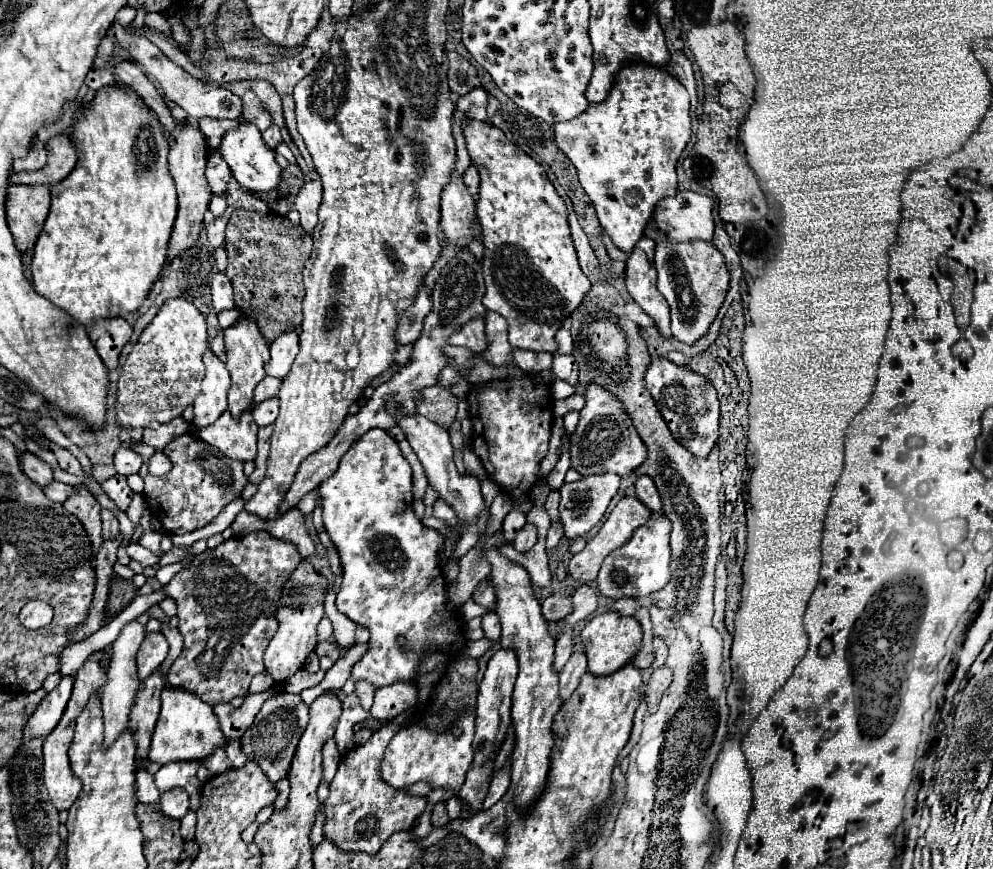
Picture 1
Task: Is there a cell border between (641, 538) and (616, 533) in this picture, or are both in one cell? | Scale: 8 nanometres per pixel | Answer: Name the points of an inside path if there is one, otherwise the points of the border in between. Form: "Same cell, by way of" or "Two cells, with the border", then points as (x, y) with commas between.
Two cells, with the border (594, 583), (603, 560), (613, 550), (619, 549), (619, 546), (625, 544), (635, 531), (635, 528), (642, 526), (653, 514)

